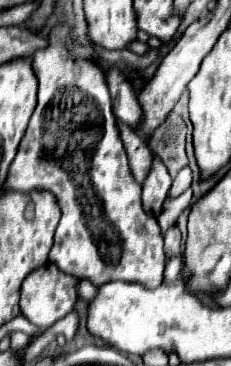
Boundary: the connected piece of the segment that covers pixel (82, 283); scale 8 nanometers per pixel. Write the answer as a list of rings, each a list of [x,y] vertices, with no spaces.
[[[79,279],[77,289],[79,289],[79,297],[81,297],[83,301],[87,301],[87,303],[91,303],[91,299],[95,299],[95,291],[99,291],[99,289],[97,289],[93,283],[89,283],[87,279]]]

